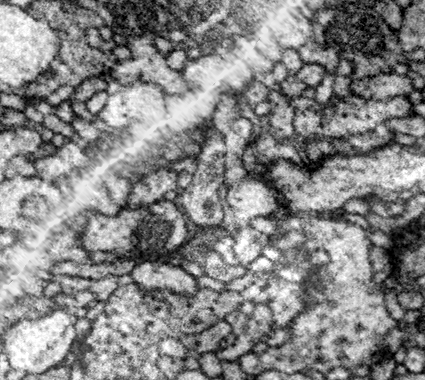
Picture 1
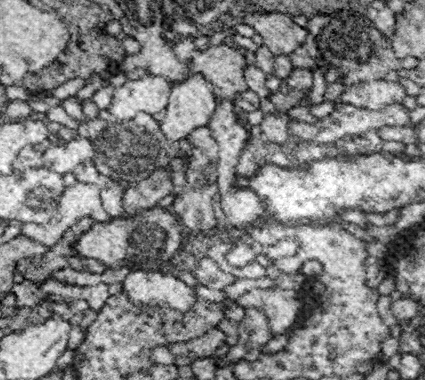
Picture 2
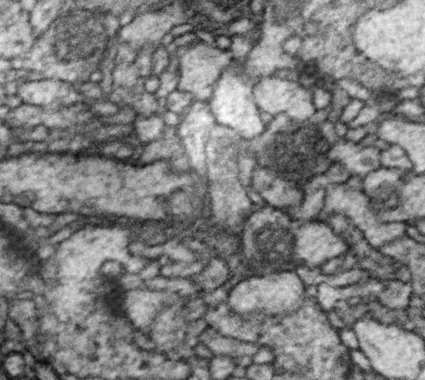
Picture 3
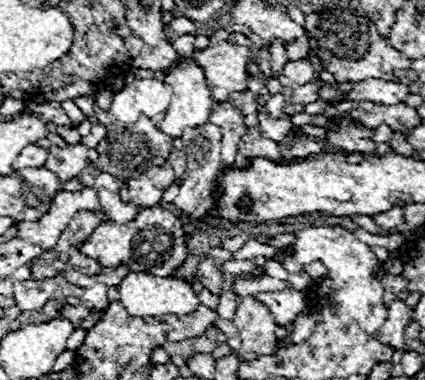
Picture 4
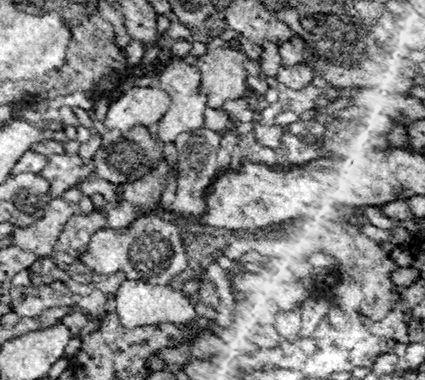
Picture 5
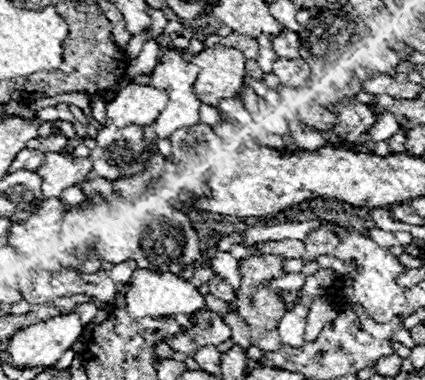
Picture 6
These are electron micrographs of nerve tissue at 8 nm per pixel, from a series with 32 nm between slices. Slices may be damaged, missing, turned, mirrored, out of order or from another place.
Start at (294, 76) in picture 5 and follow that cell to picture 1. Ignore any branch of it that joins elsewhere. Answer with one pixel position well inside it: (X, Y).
(311, 75)

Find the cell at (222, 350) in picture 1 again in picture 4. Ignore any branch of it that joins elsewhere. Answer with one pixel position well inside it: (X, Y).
(256, 324)

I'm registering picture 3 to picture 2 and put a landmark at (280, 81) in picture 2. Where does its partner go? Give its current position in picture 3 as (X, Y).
(144, 81)

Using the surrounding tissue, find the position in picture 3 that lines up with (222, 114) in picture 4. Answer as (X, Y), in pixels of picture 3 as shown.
(202, 114)

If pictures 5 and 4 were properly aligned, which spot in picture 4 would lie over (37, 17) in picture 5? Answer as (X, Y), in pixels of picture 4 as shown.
(41, 10)

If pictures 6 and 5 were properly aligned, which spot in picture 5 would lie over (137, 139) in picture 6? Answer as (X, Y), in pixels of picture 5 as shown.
(140, 142)

